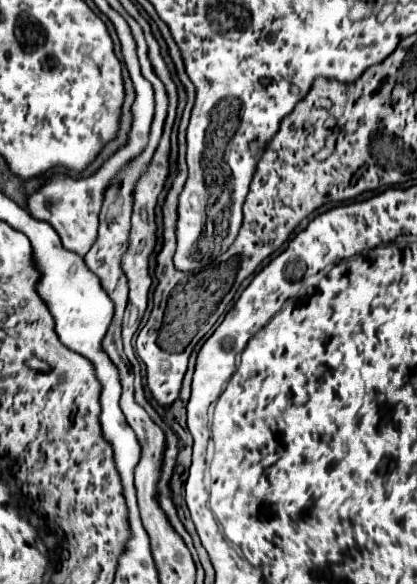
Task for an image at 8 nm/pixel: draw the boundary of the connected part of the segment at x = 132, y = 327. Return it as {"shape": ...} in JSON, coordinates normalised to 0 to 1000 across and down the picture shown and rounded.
{"shape":[[[350,39],[341,46],[341,57],[345,57],[345,67],[355,74],[355,98],[360,98],[360,108],[369,115],[369,125],[379,128],[379,135],[398,146],[398,159],[403,159],[403,200],[398,200],[398,211],[393,211],[393,228],[388,228],[388,238],[384,238],[384,248],[360,276],[360,283],[350,286],[350,293],[336,300],[336,307],[326,310],[326,320],[317,327],[321,334],[321,358],[317,358],[317,372],[312,372],[312,423],[302,426],[302,433],[293,437],[293,461],[302,467],[302,478],[312,481],[312,495],[307,495],[307,522],[302,522],[302,536],[297,536],[297,546],[293,546],[293,580],[297,580],[297,604],[307,611],[307,618],[317,622],[317,632],[321,632],[321,646],[331,649],[336,646],[336,625],[321,611],[321,601],[317,601],[317,574],[321,567],[331,563],[336,557],[336,546],[350,533],[350,522],[355,522],[355,498],[360,498],[360,488],[365,488],[365,478],[355,471],[355,437],[369,430],[369,420],[374,420],[374,382],[369,382],[369,354],[374,354],[374,344],[379,344],[379,334],[393,320],[393,310],[403,303],[403,262],[408,262],[408,221],[412,221],[412,211],[417,211],[417,200],[422,200],[422,176],[427,176],[427,159],[422,159],[422,146],[417,139],[408,135],[408,122],[384,94],[384,80],[374,74],[374,67],[365,63],[365,53],[360,53],[360,43]]]}

